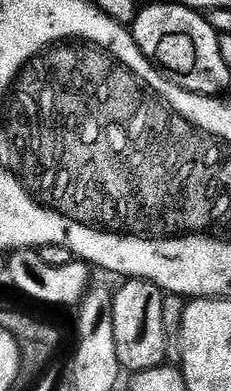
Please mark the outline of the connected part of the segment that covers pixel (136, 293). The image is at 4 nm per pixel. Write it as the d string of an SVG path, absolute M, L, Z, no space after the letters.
M129 278L112 299L114 348L125 371L137 374L146 368L165 365L168 354L168 322L164 319L165 291L145 278Z

